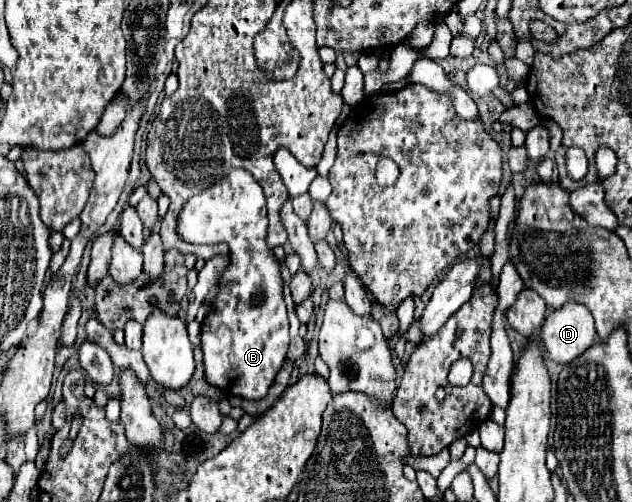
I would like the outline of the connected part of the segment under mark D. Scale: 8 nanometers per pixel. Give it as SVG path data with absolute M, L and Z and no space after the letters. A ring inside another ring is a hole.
M563 304L547 312L541 326L541 340L553 362L567 364L583 354L597 338L593 316L583 304Z

